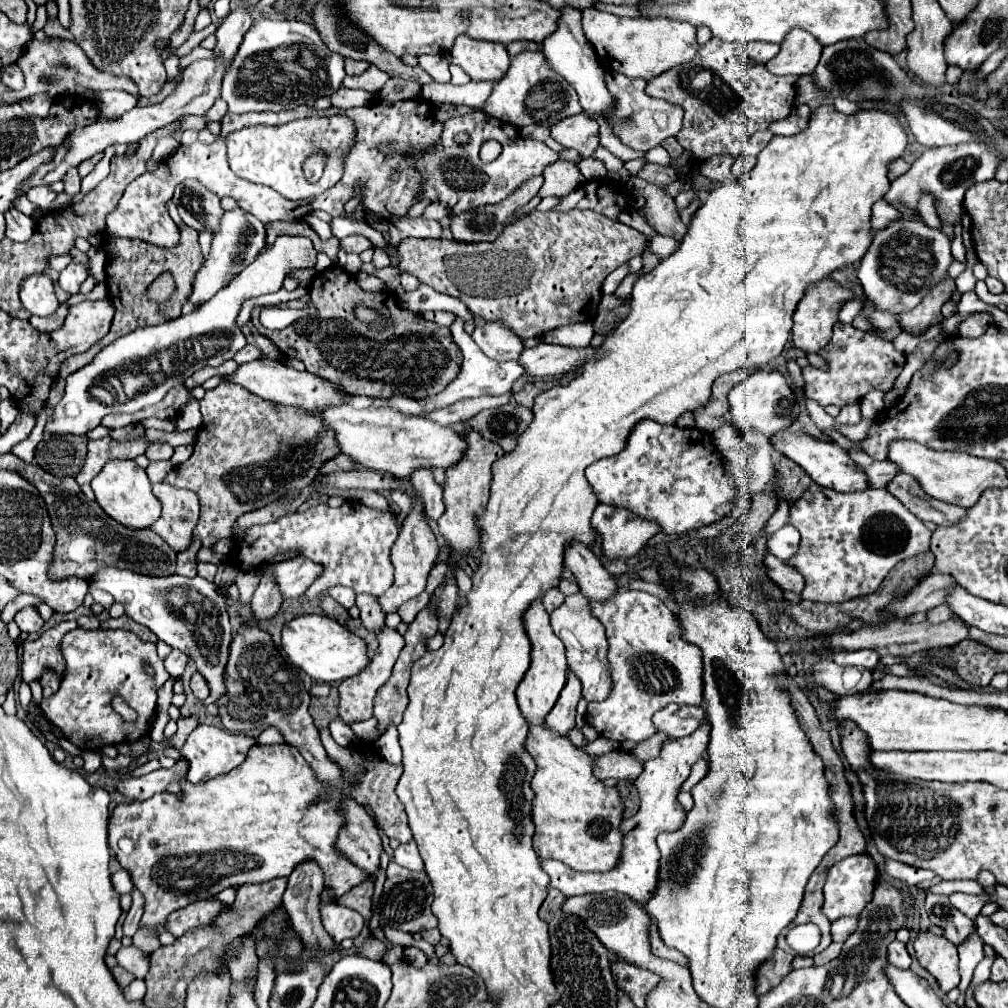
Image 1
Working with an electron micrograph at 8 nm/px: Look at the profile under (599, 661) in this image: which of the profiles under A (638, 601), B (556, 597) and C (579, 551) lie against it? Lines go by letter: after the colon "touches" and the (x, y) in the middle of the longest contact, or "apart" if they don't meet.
A: touches (606, 655)
B: touches (559, 606)
C: touches (584, 596)

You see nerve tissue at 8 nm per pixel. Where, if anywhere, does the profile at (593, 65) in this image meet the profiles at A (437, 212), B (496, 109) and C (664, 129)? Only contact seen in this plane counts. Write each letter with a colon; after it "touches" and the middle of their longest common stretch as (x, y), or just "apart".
A: apart
B: touches (563, 77)
C: touches (609, 93)

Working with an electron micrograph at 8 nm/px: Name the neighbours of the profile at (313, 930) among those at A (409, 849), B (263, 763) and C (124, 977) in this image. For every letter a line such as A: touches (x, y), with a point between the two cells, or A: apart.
A: apart
B: touches (314, 864)
C: apart

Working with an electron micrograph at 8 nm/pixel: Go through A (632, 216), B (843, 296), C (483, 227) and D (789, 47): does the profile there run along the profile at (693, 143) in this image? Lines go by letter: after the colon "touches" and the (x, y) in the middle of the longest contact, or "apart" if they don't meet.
A: apart
B: apart
C: apart
D: touches (779, 75)

